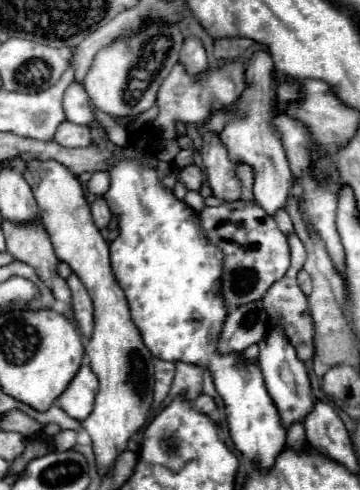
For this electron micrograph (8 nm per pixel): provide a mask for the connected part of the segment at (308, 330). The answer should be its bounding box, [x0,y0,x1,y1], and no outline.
[263,234,315,362]

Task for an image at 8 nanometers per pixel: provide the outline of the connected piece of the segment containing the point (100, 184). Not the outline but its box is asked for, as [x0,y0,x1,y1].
[87,172,111,196]

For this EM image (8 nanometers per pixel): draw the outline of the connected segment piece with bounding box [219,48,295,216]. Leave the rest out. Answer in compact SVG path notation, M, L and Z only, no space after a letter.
M261 48L253 52L249 66L247 66L247 80L251 86L243 92L237 114L229 118L225 130L219 134L219 140L223 146L227 146L229 158L233 162L245 162L255 168L255 198L257 204L267 210L267 214L275 216L277 210L285 208L285 202L289 198L289 190L295 184L293 172L289 168L283 144L275 128L271 126L271 96L273 96L273 74L275 74L275 62L271 54Z

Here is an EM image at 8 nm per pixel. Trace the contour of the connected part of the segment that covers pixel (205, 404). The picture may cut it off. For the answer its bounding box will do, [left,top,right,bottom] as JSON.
[193,394,215,414]

